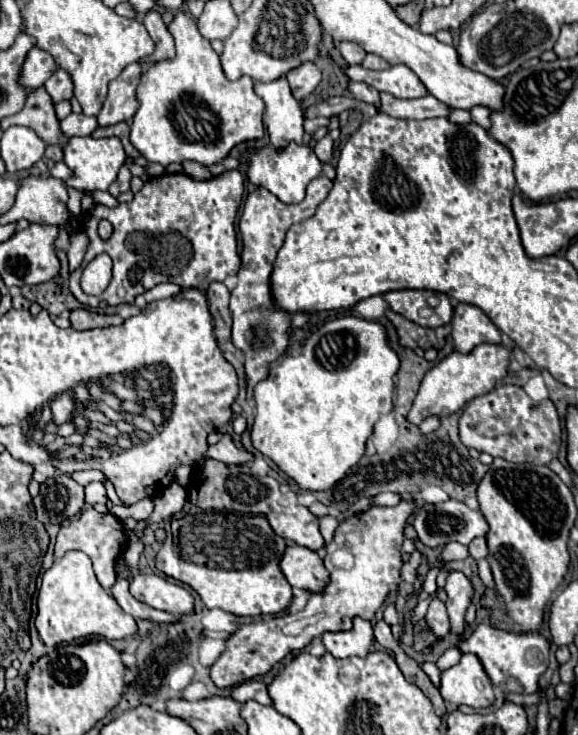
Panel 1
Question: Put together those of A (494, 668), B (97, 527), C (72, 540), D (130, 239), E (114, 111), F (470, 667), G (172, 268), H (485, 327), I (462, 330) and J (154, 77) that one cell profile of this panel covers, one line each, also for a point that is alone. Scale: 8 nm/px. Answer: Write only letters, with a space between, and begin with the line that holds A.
A
B C
D G
E
F
H I
J

